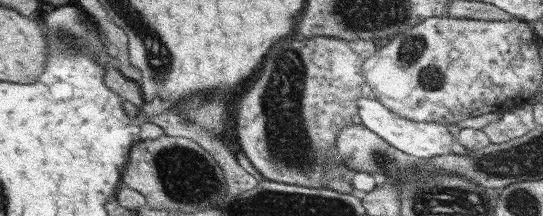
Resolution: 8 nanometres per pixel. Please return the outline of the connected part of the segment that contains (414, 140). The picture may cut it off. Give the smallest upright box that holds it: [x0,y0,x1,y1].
[355,97,455,159]

